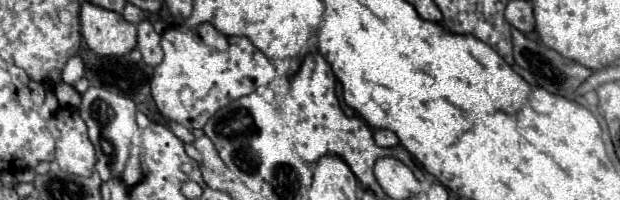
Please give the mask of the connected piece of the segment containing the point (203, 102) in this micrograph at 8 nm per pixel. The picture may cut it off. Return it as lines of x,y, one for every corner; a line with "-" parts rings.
176,26
164,30
164,60
154,68
150,82
152,98
164,118
174,120
188,130
204,128
208,118
220,108
252,94
260,84
270,84
276,78
276,68
248,38
228,36
228,44
228,50
220,52
198,40
194,32
182,32

